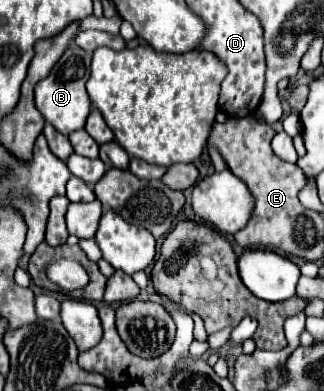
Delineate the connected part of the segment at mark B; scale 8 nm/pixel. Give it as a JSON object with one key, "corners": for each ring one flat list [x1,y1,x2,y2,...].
{"corners":[[72,43,66,53,60,57,60,61,54,65,50,75,42,79,36,85,36,107,46,119,46,123,54,125,62,135,70,135,72,131,78,131,84,127,86,117,90,113,90,97,86,93,86,81,90,77,90,61,92,55,84,49,80,49,76,43]]}

